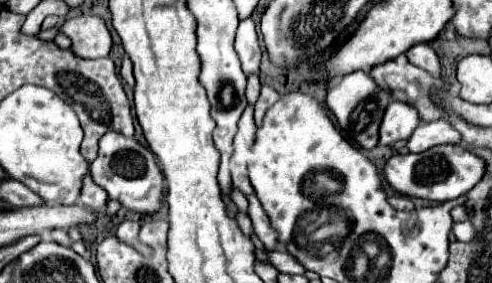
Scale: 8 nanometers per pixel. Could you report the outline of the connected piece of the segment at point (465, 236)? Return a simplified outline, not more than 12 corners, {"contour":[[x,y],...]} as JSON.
{"contour":[[457,221],[453,233],[457,241],[471,241],[475,231],[469,221]]}

